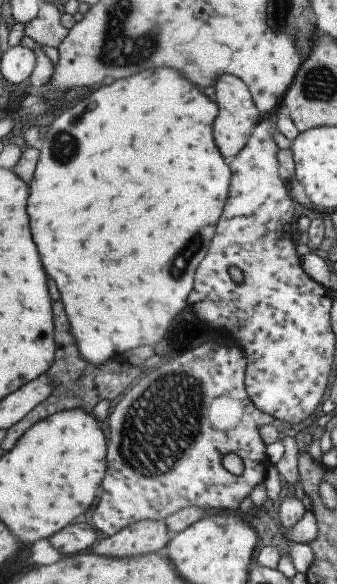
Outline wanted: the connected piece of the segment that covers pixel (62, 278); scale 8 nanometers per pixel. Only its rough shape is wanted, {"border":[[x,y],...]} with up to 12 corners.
{"border":[[174,68],[48,126],[27,211],[81,355],[156,348],[231,190]]}

